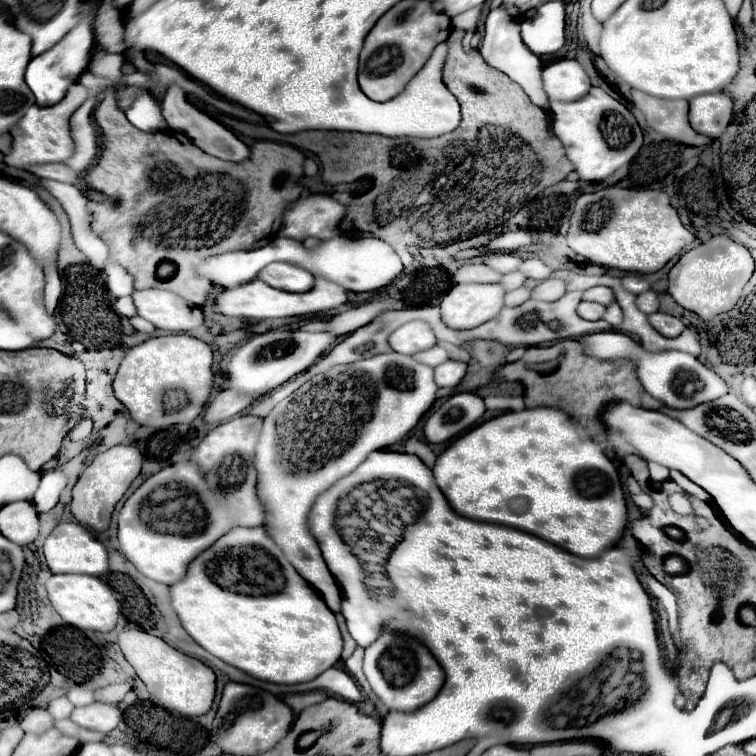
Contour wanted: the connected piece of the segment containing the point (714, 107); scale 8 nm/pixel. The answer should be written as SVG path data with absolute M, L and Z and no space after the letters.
M725 92L699 94L689 100L691 128L709 138L719 138L733 114L733 100Z

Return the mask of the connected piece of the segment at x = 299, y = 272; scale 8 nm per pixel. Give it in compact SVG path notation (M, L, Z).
M273 262L265 266L261 270L261 280L271 288L285 292L309 292L315 282L315 278L307 270L287 262Z

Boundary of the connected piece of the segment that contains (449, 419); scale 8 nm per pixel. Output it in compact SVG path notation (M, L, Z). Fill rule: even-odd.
M471 392L453 394L441 408L433 410L425 422L425 438L431 444L447 442L475 424L485 412L483 398Z

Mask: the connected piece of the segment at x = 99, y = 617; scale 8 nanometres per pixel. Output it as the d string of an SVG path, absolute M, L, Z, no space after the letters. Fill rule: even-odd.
M63 574L63 576L51 576L45 582L47 596L51 606L59 612L59 616L79 628L79 630L95 630L95 632L111 632L119 620L121 604L113 594L113 588L105 584L103 580L87 574Z

